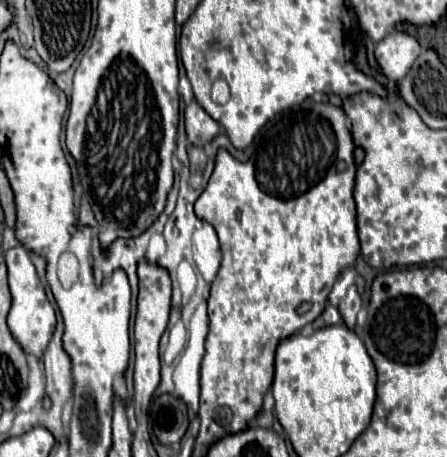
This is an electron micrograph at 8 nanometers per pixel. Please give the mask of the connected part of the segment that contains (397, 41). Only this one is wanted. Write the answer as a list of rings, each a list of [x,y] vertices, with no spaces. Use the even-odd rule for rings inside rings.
[[[392,33],[384,37],[376,45],[376,63],[390,81],[400,81],[408,69],[412,67],[412,61],[420,55],[420,45],[414,37],[406,33]]]

